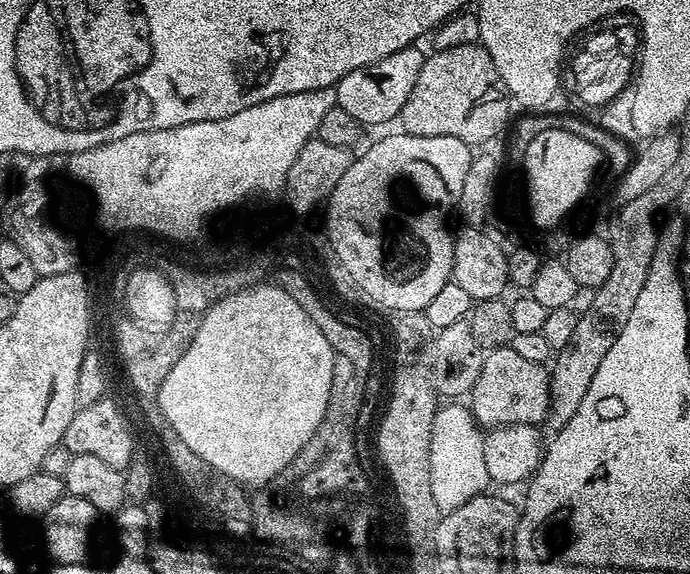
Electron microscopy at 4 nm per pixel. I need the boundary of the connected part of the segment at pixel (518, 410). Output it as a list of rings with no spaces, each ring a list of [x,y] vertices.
[[[512,347],[496,348],[485,355],[482,362],[482,374],[478,374],[478,382],[474,382],[470,393],[470,411],[473,420],[481,429],[505,428],[507,424],[531,424],[540,426],[547,421],[552,407],[552,382],[547,367],[538,362],[530,362],[520,355],[514,354]]]

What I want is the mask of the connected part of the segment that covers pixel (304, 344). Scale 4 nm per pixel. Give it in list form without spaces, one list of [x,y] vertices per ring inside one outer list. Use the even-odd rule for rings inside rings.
[[[273,282],[266,290],[249,292],[242,298],[234,298],[224,301],[223,306],[217,312],[210,314],[208,324],[204,325],[194,340],[190,342],[189,348],[174,363],[174,366],[166,374],[162,382],[157,401],[166,422],[177,432],[178,437],[190,446],[190,450],[203,458],[210,468],[225,467],[229,472],[249,479],[262,478],[270,474],[281,462],[287,462],[294,446],[314,427],[315,420],[320,420],[322,411],[322,398],[328,396],[328,376],[330,375],[330,354],[328,346],[322,342],[320,332],[315,332],[315,322],[312,320],[308,309],[300,304],[299,299],[294,296],[288,300],[287,287]]]

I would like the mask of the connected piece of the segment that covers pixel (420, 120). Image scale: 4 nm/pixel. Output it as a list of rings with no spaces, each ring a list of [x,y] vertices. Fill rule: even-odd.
[[[473,42],[459,44],[453,48],[440,48],[433,56],[429,55],[425,59],[418,74],[418,82],[414,82],[414,90],[406,106],[402,106],[398,124],[404,127],[401,129],[409,136],[445,136],[458,138],[469,146],[477,146],[476,144],[488,146],[504,127],[505,129],[509,127],[513,119],[512,108],[514,109],[514,101],[508,95],[506,86],[498,74],[498,66],[494,66],[494,58],[490,58],[483,44]]]

